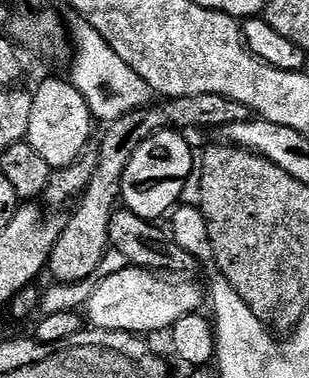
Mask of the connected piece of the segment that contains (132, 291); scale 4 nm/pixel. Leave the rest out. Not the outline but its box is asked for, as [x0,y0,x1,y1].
[85,266,205,333]

